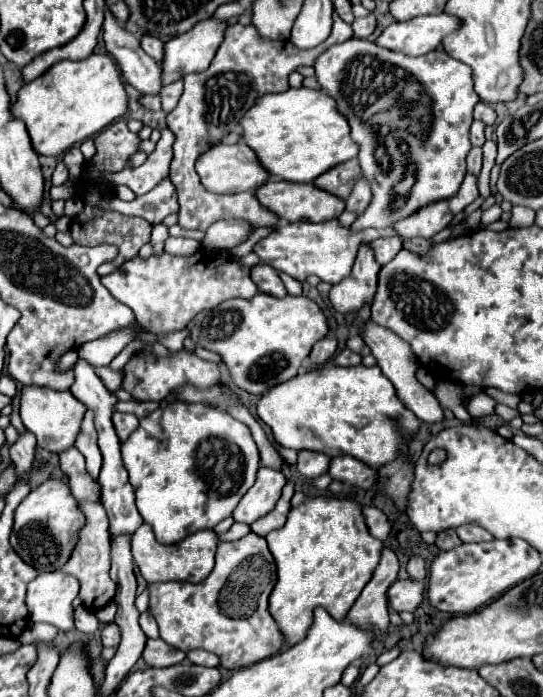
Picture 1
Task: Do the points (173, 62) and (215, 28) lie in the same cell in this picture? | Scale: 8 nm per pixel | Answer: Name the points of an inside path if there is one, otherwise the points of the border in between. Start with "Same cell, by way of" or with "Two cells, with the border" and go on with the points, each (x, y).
Same cell, by way of (192, 43)

